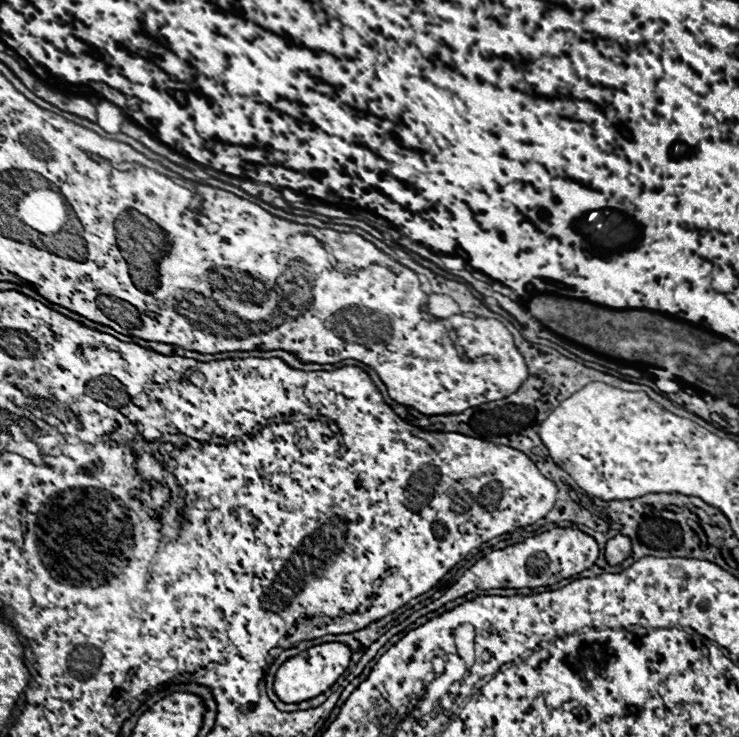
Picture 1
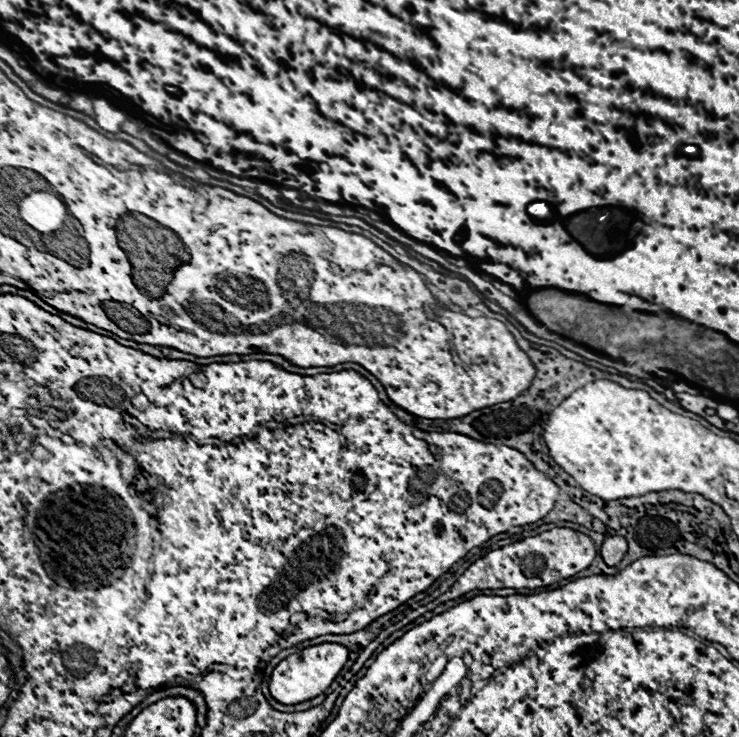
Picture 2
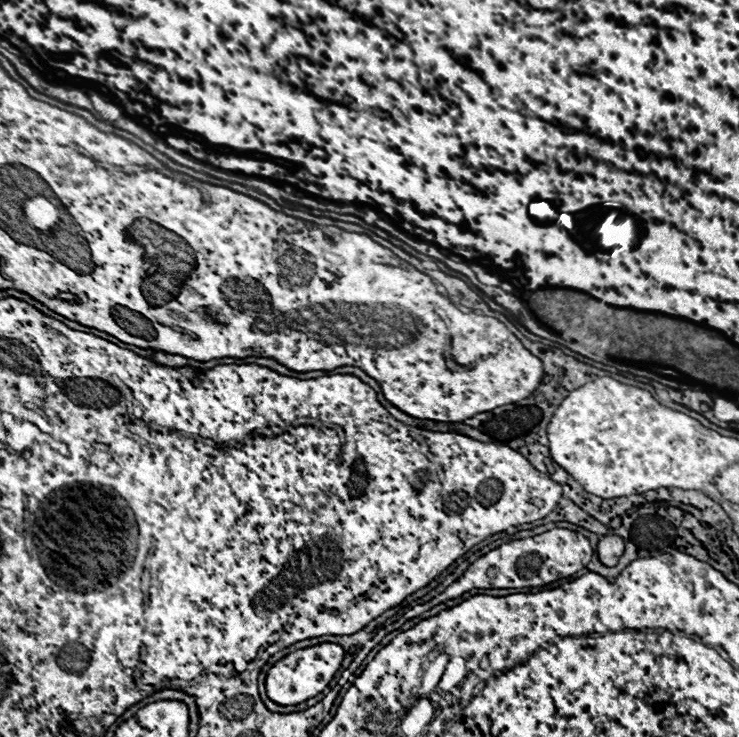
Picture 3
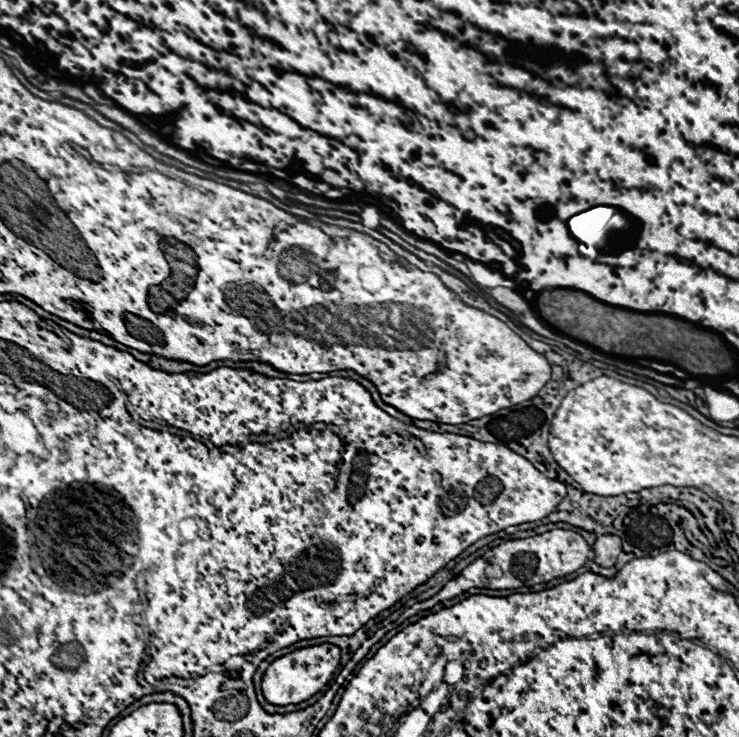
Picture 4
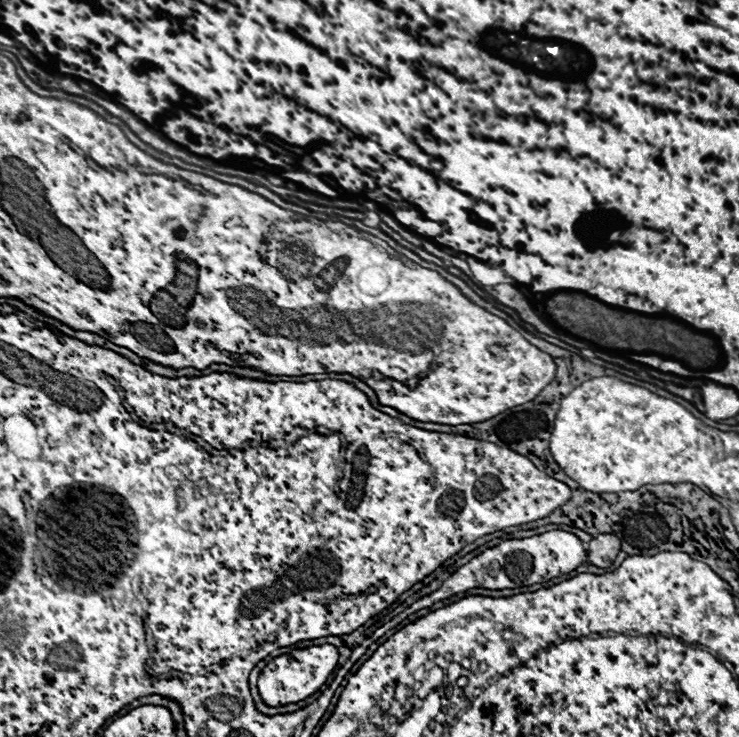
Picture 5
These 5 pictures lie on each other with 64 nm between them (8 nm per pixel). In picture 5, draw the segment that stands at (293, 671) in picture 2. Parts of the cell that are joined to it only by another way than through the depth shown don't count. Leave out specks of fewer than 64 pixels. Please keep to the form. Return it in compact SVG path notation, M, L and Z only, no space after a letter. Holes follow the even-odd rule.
M324 644L324 646L310 646L310 648L294 650L292 654L274 658L262 670L262 674L258 678L258 690L260 690L262 700L268 706L286 706L286 704L296 704L296 702L312 696L326 684L326 680L338 666L338 656L340 654L338 654L336 646Z

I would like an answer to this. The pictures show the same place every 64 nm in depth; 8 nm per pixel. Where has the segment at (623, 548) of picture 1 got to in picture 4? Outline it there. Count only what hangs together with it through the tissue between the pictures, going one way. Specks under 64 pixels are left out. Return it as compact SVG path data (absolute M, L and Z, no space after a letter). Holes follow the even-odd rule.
M604 534L604 536L598 536L598 540L594 542L592 546L592 552L594 552L594 560L604 566L604 568L610 568L616 564L620 552L622 552L622 540L614 534Z

